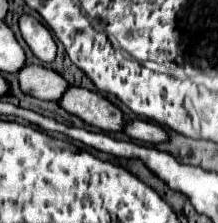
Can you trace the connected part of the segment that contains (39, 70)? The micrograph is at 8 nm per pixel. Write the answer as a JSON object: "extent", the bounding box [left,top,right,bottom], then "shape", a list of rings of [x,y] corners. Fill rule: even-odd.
{"extent":[17,65,69,101],"shape":[[[39,65],[21,67],[17,79],[23,93],[43,101],[57,101],[69,87],[69,83],[59,73]]]}

